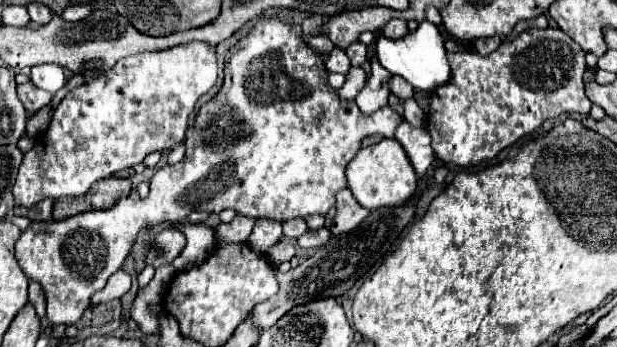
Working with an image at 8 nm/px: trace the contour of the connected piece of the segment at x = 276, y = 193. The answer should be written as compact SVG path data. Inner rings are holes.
M276 17L272 19L258 19L256 25L240 39L240 43L236 43L226 61L224 61L224 83L220 87L220 91L200 107L196 119L194 119L194 125L188 129L186 133L186 157L182 159L182 163L176 163L174 167L162 167L156 171L156 175L152 177L150 181L150 195L142 201L130 201L130 199L120 199L112 209L100 209L100 211L90 211L90 213L80 213L80 215L74 215L74 217L68 217L68 219L62 219L62 221L44 221L44 223L30 223L30 227L20 235L18 243L16 243L16 259L18 263L22 265L24 273L32 279L32 281L38 281L46 293L46 303L48 303L48 321L52 325L72 325L76 323L82 313L88 309L88 303L90 303L90 297L100 291L108 277L112 273L116 273L124 259L128 257L130 249L132 249L132 243L138 235L138 231L142 227L150 227L150 225L160 225L164 221L184 221L188 217L188 213L192 211L206 211L206 213L220 213L224 209L234 209L238 215L246 215L246 217L252 217L252 219L272 219L272 221L290 221L290 219L296 219L296 217L306 217L306 215L314 215L314 213L320 213L320 215L326 215L328 209L336 203L336 191L338 189L344 189L346 187L346 175L344 175L344 169L346 165L354 158L358 149L360 149L360 143L364 137L370 137L370 135L376 135L380 133L382 137L394 137L394 127L403 121L403 117L400 117L398 113L394 113L392 109L387 105L382 107L380 111L376 111L374 115L365 115L358 108L354 100L340 99L338 91L332 89L328 85L328 71L326 71L326 65L324 65L324 57L320 51L312 49L304 37L302 37L302 27L300 25L290 25L290 23L284 23Z

